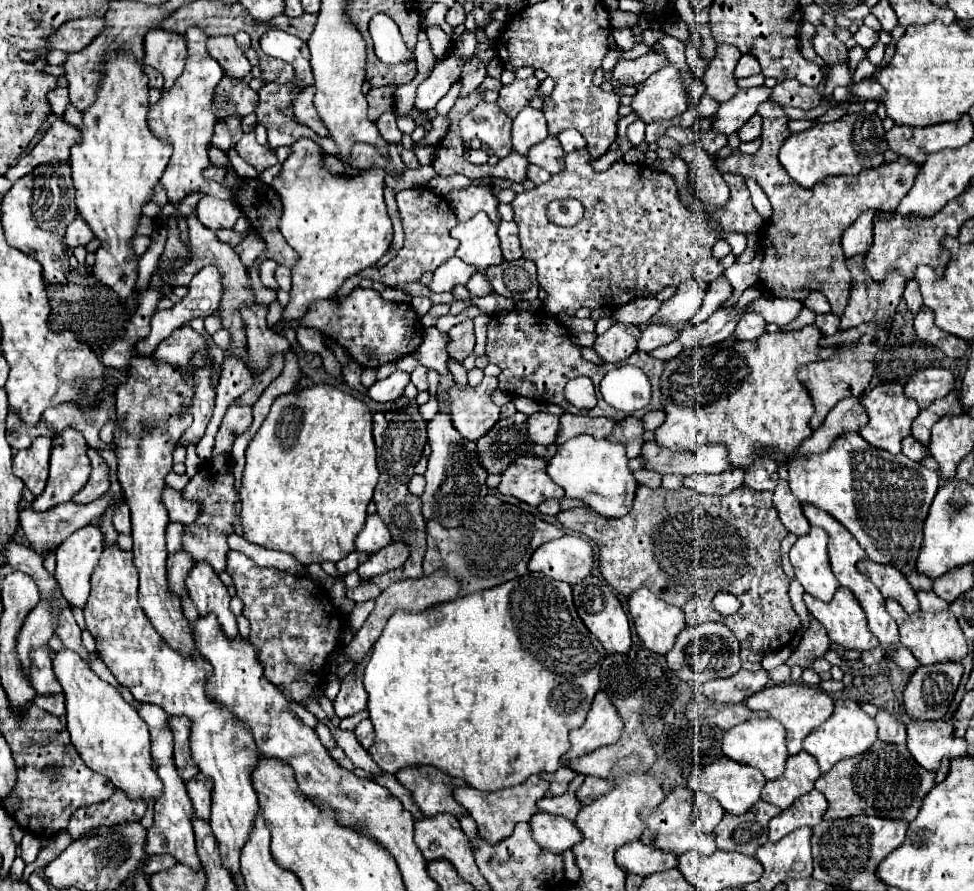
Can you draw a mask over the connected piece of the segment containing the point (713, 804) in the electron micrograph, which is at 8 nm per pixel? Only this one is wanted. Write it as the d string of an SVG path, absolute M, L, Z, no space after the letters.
M696 792L694 794L694 824L702 828L702 832L712 832L716 828L716 824L722 820L724 816L724 808L718 804L718 800L710 798L704 792Z

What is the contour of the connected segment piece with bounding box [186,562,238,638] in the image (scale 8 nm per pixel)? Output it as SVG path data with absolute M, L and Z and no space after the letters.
M194 564L190 576L186 578L186 588L200 616L214 612L228 638L234 638L238 634L236 616L230 610L230 594L218 574L210 568L210 564Z

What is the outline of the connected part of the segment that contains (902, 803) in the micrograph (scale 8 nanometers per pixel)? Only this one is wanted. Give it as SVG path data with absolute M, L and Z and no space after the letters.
M878 740L862 756L846 758L838 762L830 772L816 780L816 790L820 790L828 800L828 810L824 820L848 818L848 816L880 816L892 820L912 822L922 806L924 796L930 792L934 782L934 772L924 770L908 752L906 746L890 744Z

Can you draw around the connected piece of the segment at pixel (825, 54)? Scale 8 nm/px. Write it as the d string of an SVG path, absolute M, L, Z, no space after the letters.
M826 26L818 28L812 42L814 42L816 54L818 54L826 64L840 64L840 62L846 62L846 60L848 60L848 50L846 50L846 46L834 36L834 32L832 32L830 28L826 28Z

